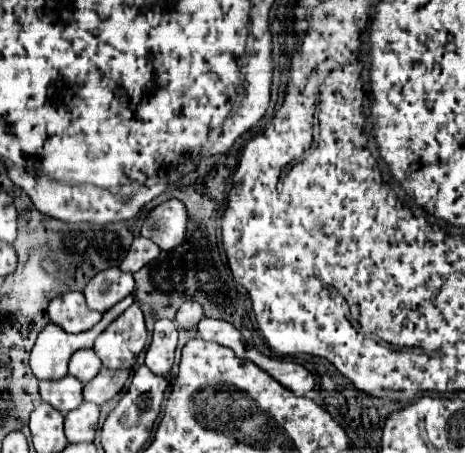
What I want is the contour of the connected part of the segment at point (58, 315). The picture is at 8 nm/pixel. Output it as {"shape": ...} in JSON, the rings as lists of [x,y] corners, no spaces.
{"shape":[[[70,291],[50,301],[48,317],[54,325],[62,327],[66,333],[82,333],[94,327],[100,321],[102,313],[88,309],[84,295],[80,291]]]}

